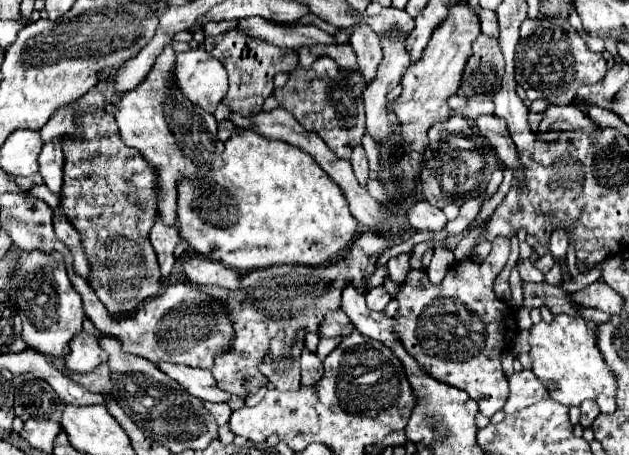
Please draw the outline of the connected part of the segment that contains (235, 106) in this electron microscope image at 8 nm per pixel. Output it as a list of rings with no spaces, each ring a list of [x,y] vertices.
[[[238,29],[230,30],[216,37],[206,36],[204,43],[209,55],[217,57],[229,73],[229,91],[227,91],[223,103],[227,103],[233,109],[233,113],[239,113],[245,117],[263,111],[265,99],[273,93],[273,77],[277,73],[291,73],[299,65],[295,49],[275,47],[263,39],[249,37]]]

